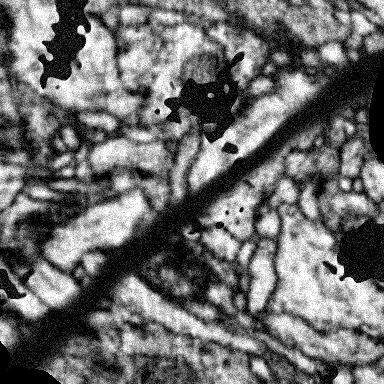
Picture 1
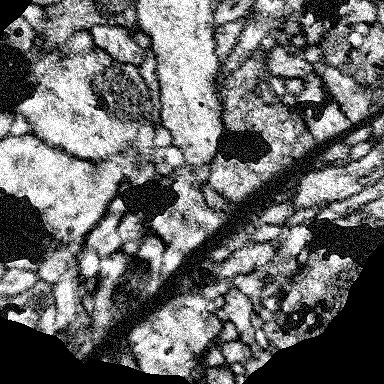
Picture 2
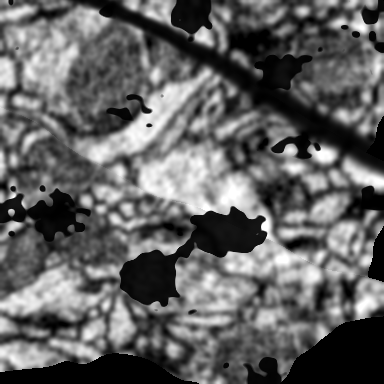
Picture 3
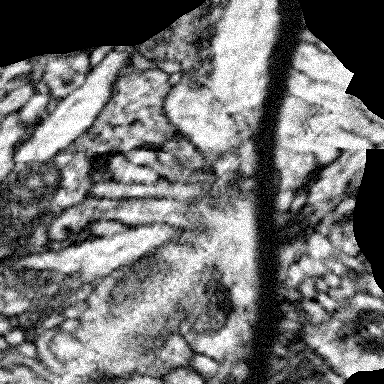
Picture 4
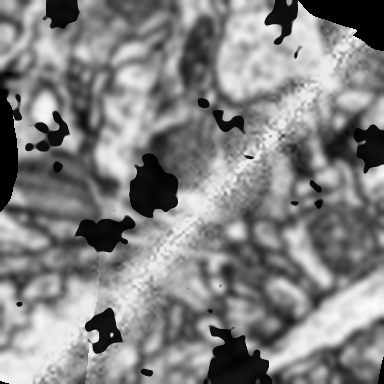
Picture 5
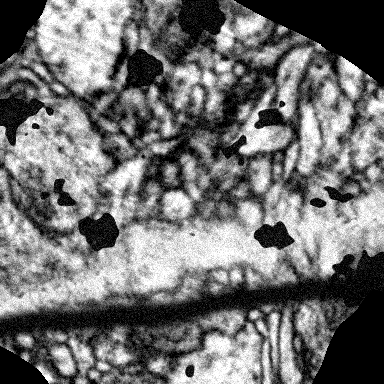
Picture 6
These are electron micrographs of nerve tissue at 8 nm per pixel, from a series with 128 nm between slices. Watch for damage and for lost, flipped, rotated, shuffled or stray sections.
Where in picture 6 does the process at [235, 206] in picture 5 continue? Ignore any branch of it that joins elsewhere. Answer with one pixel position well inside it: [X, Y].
[47, 264]

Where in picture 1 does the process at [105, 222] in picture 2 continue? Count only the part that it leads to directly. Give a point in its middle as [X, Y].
[154, 157]

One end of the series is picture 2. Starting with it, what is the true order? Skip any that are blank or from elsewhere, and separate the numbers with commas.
2, 1, 6, 3, 4, 5

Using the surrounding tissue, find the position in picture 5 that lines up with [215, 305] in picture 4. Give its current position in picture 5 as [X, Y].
[173, 135]

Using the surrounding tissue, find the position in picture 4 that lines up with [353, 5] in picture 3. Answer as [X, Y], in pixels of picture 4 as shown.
[339, 283]

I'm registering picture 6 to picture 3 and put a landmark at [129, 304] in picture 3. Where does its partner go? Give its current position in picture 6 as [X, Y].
[276, 327]

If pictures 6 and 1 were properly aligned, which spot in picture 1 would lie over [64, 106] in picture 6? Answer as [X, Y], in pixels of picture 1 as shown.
[127, 76]

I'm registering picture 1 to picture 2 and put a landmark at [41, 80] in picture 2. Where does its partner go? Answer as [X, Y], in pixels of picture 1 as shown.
[162, 13]

